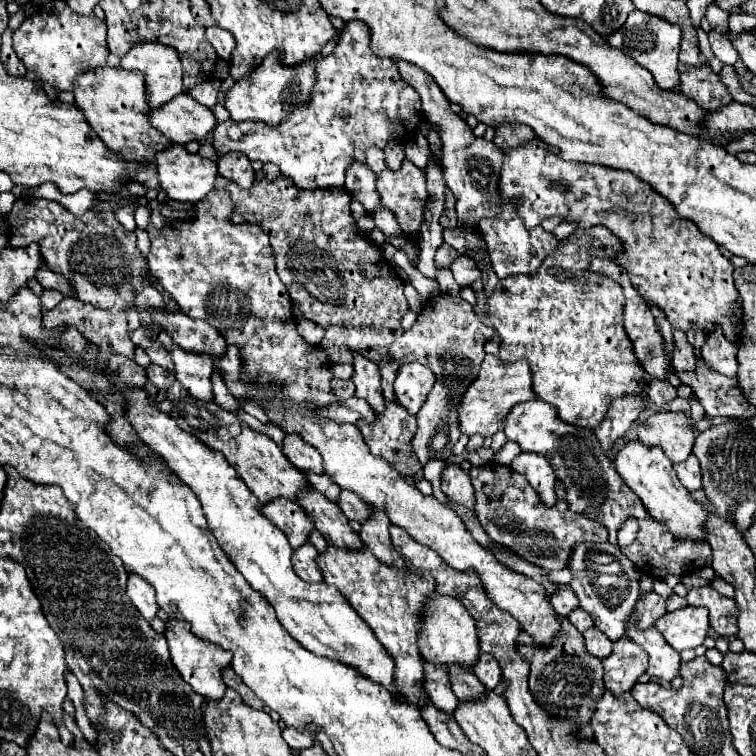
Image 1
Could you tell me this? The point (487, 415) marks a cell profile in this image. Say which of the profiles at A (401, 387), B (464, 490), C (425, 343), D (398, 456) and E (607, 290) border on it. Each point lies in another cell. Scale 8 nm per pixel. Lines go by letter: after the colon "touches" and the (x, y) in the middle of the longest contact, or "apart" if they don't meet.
A: apart
B: apart
C: touches (465, 392)
D: apart
E: touches (529, 367)

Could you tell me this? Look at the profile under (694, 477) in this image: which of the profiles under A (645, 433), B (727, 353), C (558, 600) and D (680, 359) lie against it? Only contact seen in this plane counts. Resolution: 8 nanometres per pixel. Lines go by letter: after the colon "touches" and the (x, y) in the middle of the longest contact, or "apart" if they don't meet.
A: touches (684, 459)
B: apart
C: apart
D: apart

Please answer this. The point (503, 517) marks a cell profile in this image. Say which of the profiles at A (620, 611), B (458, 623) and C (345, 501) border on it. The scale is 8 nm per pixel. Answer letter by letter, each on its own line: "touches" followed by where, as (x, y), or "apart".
A: touches (580, 543)
B: apart
C: apart

